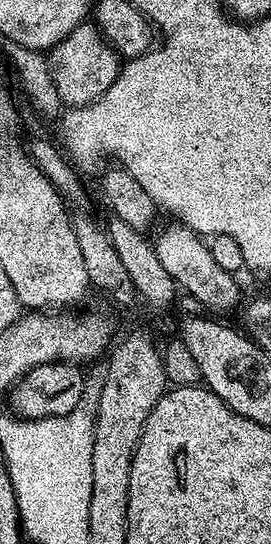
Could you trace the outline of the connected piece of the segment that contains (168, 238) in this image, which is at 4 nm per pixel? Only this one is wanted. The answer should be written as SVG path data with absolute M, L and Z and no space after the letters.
M169 222L158 232L158 237L153 237L152 243L156 250L156 258L164 265L164 270L174 280L179 289L182 288L194 300L199 300L206 308L211 308L211 313L230 312L238 303L243 303L242 296L238 293L238 284L235 273L220 270L216 266L216 258L212 258L210 245L198 233L190 229L186 224Z

